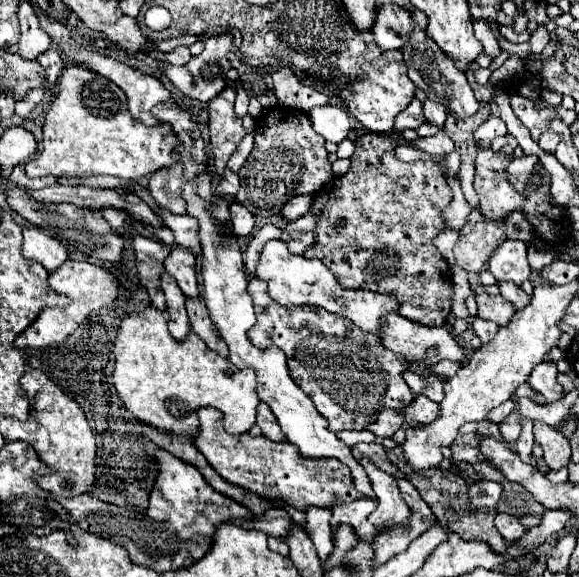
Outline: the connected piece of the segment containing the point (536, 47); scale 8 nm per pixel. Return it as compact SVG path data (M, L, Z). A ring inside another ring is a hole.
M539 25L539 29L531 33L531 37L529 37L527 43L531 45L531 53L539 55L545 49L545 45L549 43L549 31L547 31L547 27L545 25Z

